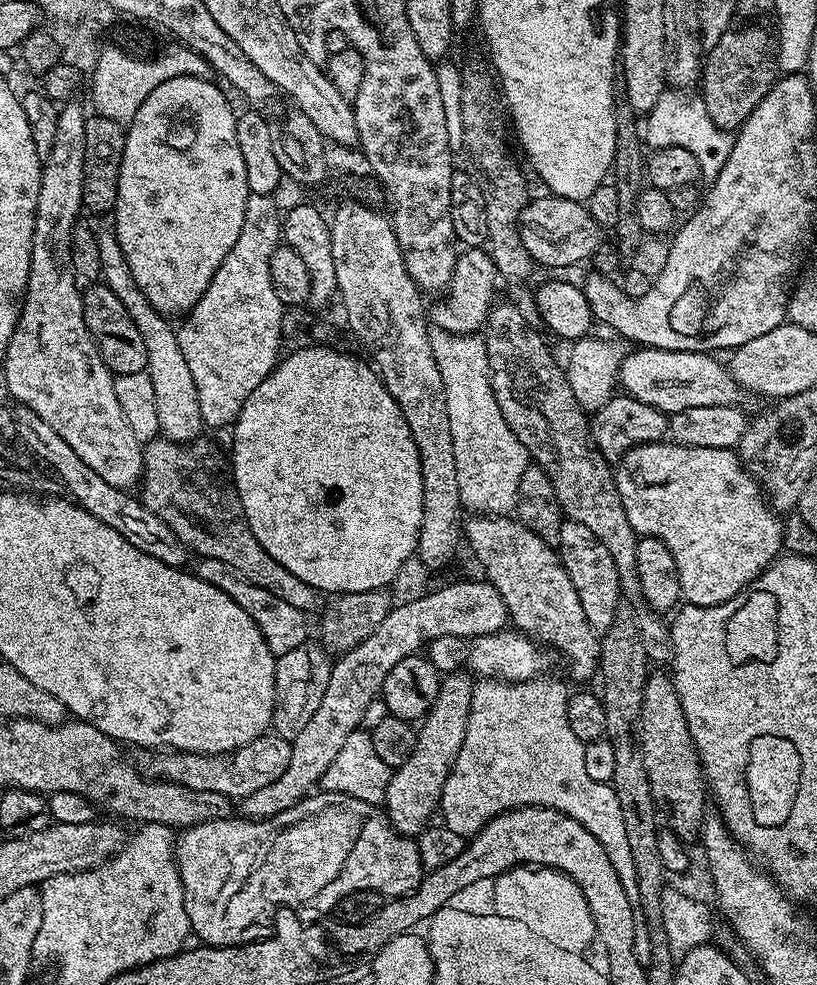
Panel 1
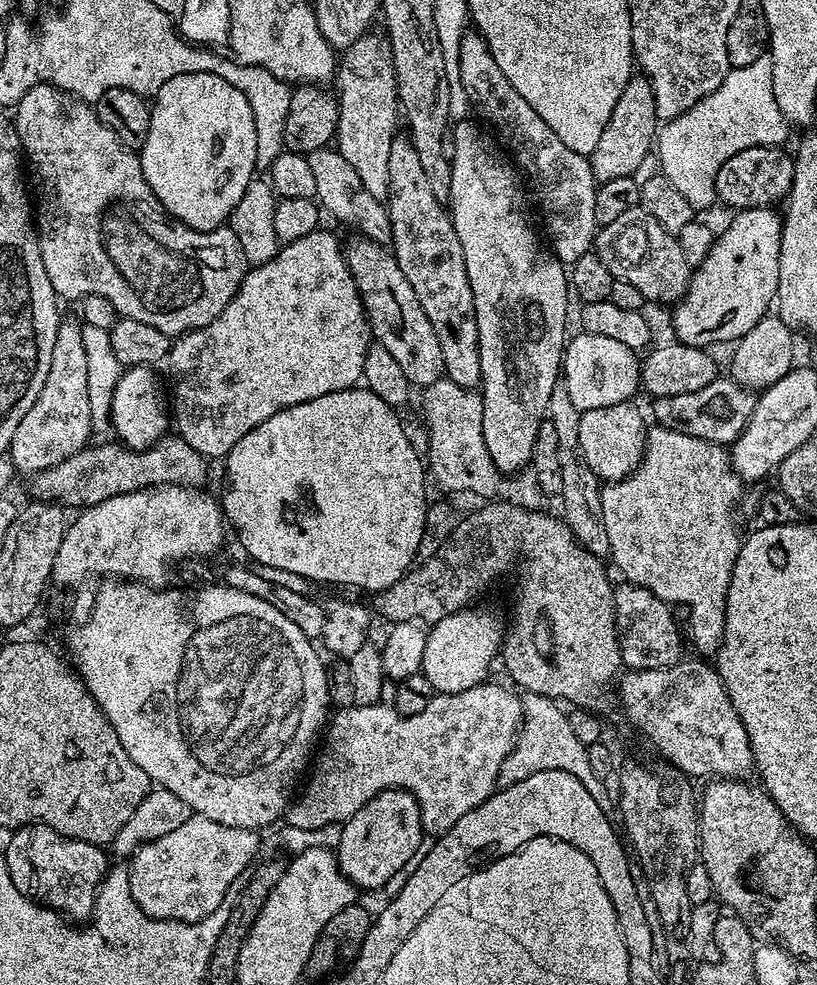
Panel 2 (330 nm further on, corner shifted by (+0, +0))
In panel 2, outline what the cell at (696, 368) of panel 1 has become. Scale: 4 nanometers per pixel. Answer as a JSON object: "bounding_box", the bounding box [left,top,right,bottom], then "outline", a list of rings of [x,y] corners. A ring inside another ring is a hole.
{"bounding_box":[562,331,641,412],"outline":[[[577,331],[577,336],[567,341],[564,345],[562,365],[562,386],[570,394],[570,402],[580,412],[586,410],[598,410],[598,406],[614,406],[626,404],[633,399],[636,391],[640,392],[641,385],[641,361],[637,353],[627,348],[617,339],[606,338],[605,335],[592,334],[586,331]]]}

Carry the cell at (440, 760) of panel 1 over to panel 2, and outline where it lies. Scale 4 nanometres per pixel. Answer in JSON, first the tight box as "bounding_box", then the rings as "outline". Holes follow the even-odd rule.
{"bounding_box":[336,789,424,890],"outline":[[[388,789],[345,821],[336,849],[340,872],[359,889],[380,890],[416,852],[424,837],[420,804],[411,792]]]}

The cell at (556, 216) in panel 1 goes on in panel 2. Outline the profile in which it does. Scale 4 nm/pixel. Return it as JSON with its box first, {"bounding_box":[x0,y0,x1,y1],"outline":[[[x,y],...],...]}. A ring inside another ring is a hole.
{"bounding_box":[594,206,690,306],"outline":[[[641,206],[626,210],[614,222],[601,227],[596,233],[594,253],[605,264],[615,279],[625,280],[634,286],[644,296],[645,301],[652,303],[653,300],[656,304],[668,304],[667,306],[672,306],[683,297],[685,290],[688,289],[690,267],[682,256],[677,237],[664,229],[659,224],[657,218],[652,217]]]}

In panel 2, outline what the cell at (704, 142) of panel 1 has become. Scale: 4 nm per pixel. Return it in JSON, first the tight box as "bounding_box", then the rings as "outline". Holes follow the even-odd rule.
{"bounding_box":[658,54,788,210],"outline":[[[765,54],[750,66],[729,67],[723,84],[659,129],[658,168],[693,208],[701,210],[717,203],[715,175],[728,158],[750,147],[783,145],[788,131],[788,119],[778,108],[778,98],[774,98],[772,57]]]}

